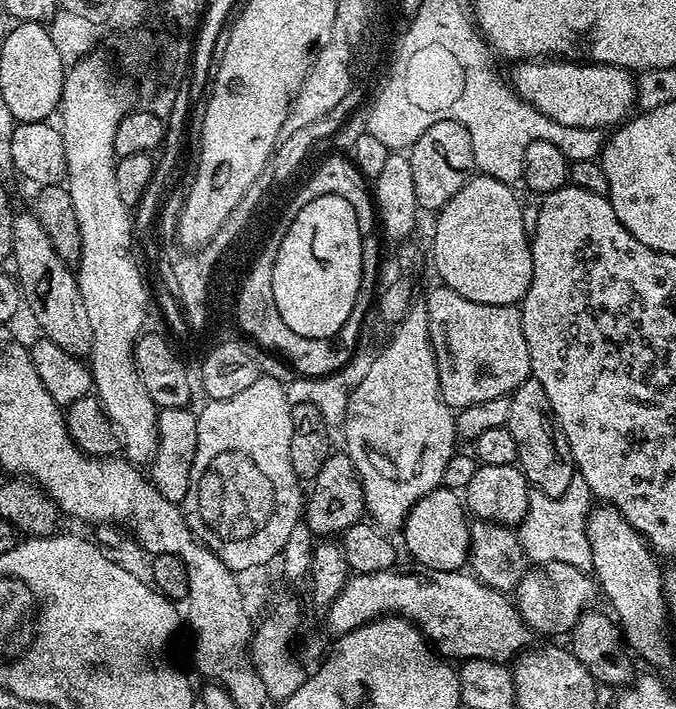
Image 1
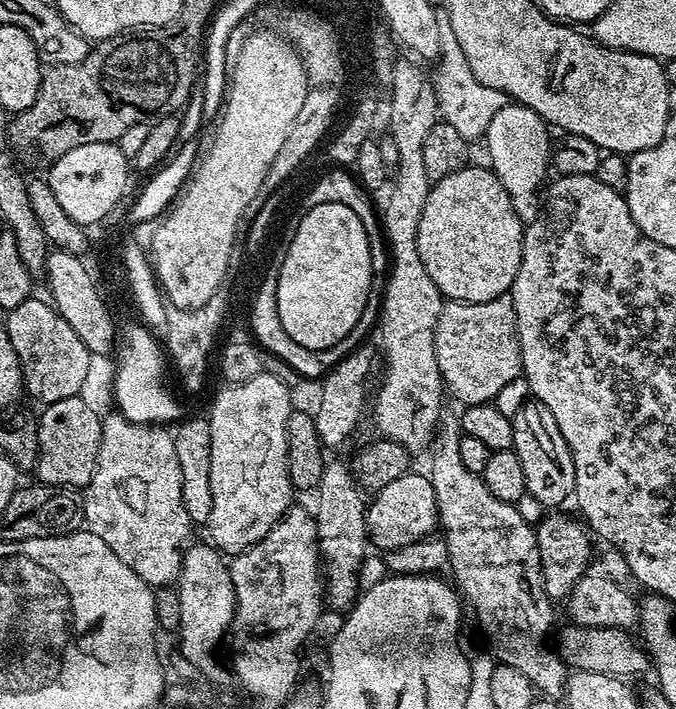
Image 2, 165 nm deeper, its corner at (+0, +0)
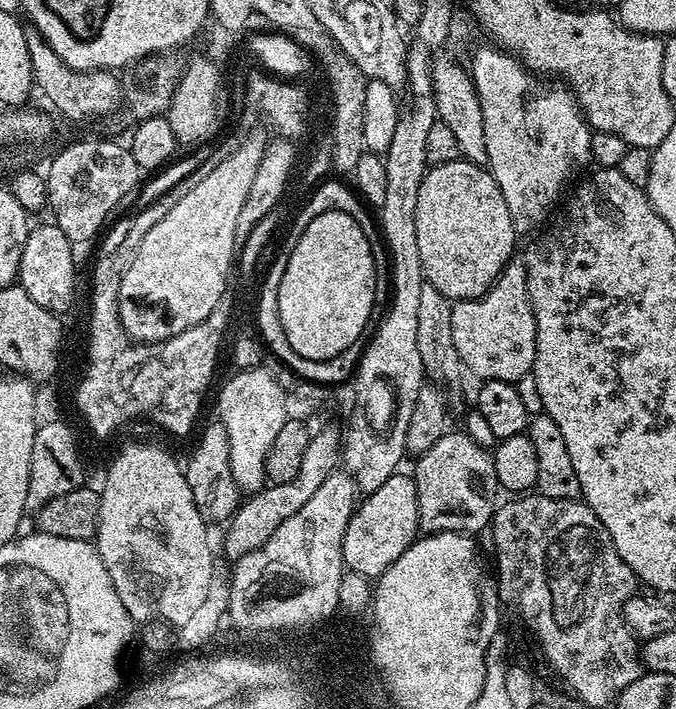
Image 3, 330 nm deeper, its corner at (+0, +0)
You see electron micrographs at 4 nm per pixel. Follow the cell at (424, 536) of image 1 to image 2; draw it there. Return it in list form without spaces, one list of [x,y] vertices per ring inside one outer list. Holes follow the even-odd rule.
[[[410,470],[402,478],[394,478],[394,482],[382,486],[371,497],[366,515],[371,547],[382,548],[385,553],[433,535],[438,528],[438,513],[431,479],[427,475],[419,476],[416,470]]]

